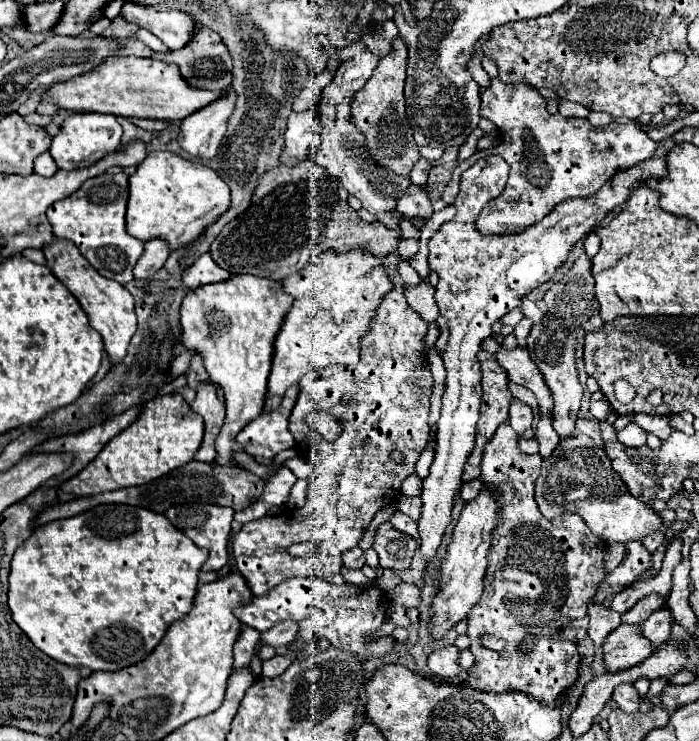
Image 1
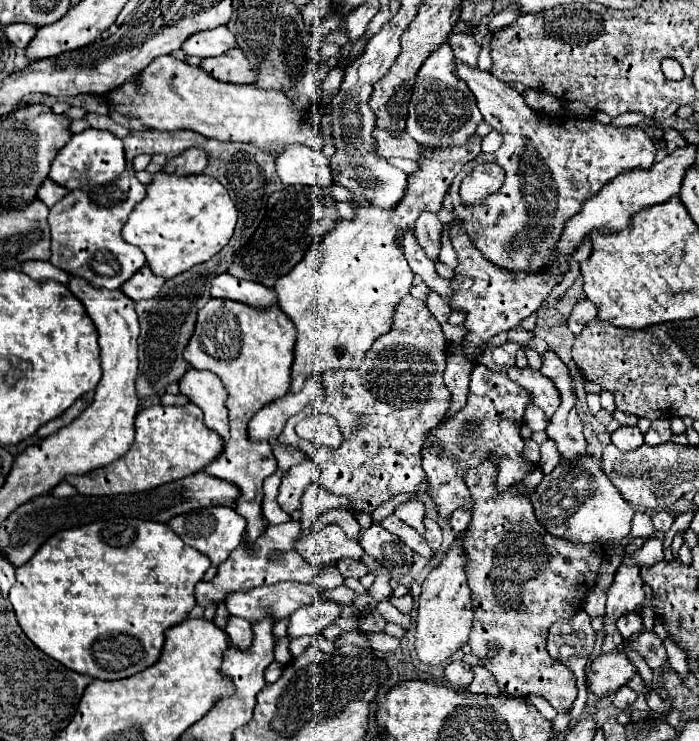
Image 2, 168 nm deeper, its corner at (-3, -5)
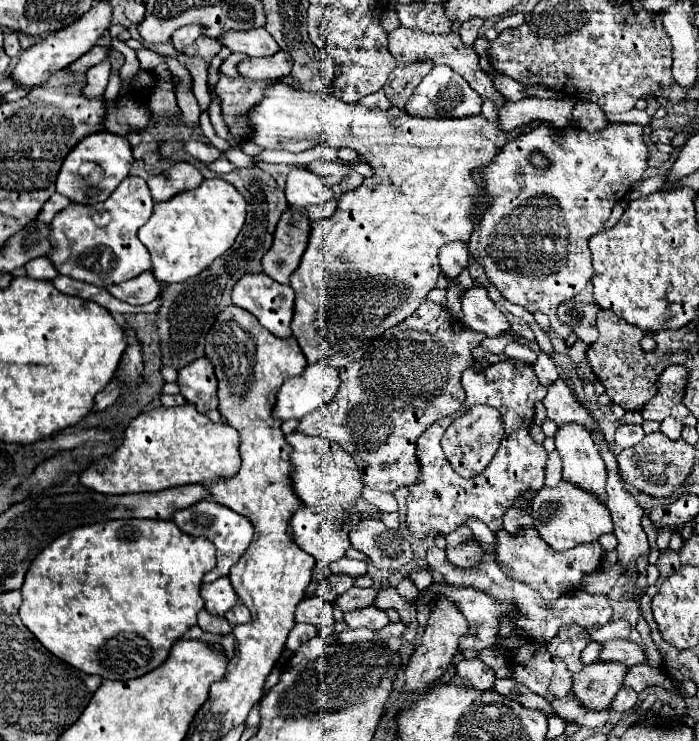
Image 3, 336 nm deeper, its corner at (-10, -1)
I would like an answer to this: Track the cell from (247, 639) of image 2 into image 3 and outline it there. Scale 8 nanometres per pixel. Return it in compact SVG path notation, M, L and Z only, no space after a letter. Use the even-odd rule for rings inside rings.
M238 599L238 601L236 601L236 607L232 607L224 617L228 619L230 625L238 625L238 623L246 623L246 619L250 619L250 611L248 611L248 607L244 605L244 601Z

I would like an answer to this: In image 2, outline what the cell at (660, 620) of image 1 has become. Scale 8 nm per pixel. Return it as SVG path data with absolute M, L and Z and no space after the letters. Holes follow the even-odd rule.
M643 629L643 633L633 641L633 649L637 649L647 659L651 669L661 667L667 661L667 651L665 651L663 641L657 637L655 631Z

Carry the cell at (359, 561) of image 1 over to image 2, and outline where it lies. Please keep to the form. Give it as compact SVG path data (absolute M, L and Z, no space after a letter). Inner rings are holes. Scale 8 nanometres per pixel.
M339 559L337 561L337 569L341 571L343 577L355 577L355 579L361 579L363 575L367 575L367 567L357 561L357 559Z

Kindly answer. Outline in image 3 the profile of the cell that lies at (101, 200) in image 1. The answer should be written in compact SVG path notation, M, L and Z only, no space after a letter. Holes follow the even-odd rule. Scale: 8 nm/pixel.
M126 177L104 203L70 203L64 211L58 211L50 223L48 241L52 243L52 249L48 259L60 275L96 287L134 279L144 271L150 271L150 255L138 239L138 229L150 219L152 207L148 185L140 177Z

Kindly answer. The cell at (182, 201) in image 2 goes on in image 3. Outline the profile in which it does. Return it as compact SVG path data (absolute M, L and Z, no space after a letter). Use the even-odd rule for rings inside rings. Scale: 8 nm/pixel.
M206 179L200 187L176 195L176 199L168 199L168 203L156 203L154 213L148 219L146 225L140 227L138 235L140 241L146 245L150 257L152 257L152 273L158 281L164 283L182 283L190 277L196 277L202 273L210 263L220 257L226 249L230 249L244 227L246 221L246 201L244 197L226 181L222 179Z

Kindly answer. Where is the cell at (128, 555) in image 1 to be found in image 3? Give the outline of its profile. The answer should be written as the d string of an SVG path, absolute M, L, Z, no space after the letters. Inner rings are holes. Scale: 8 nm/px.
M104 521L96 525L84 525L76 527L60 537L56 537L36 559L32 561L24 585L22 585L22 607L20 607L20 619L22 623L30 629L30 633L58 659L66 661L68 665L88 673L88 675L100 675L102 679L112 679L112 681L126 681L126 679L136 679L142 677L150 671L154 671L158 665L162 665L172 649L172 645L190 629L196 625L196 617L200 609L204 607L204 599L200 597L200 581L206 571L210 571L216 563L214 555L214 545L208 539L202 537L190 537L182 533L174 521Z

